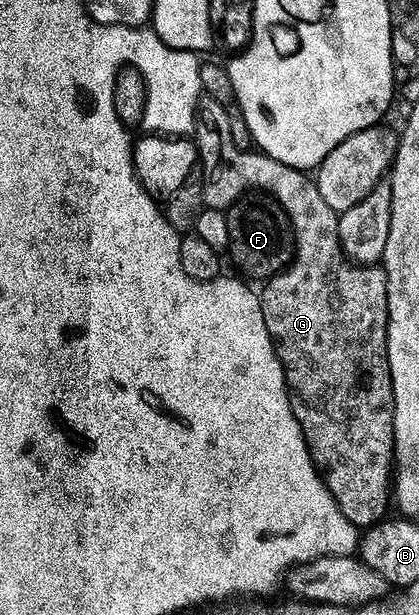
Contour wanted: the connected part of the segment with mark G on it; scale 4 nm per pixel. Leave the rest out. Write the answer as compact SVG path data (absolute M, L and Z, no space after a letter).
M205 96L198 99L192 141L198 148L205 209L225 212L243 196L249 195L246 194L249 190L263 190L263 195L280 204L292 224L294 260L260 290L264 324L286 377L292 416L296 416L300 424L306 447L310 449L310 459L321 474L322 483L328 492L332 492L340 512L348 516L353 526L374 526L387 515L386 496L392 492L392 461L396 456L394 393L386 355L386 271L378 264L359 264L347 259L338 239L339 211L324 204L317 181L307 171L280 164L280 160L272 160L272 156L254 148L236 148L228 128L228 112L224 112L216 100Z

